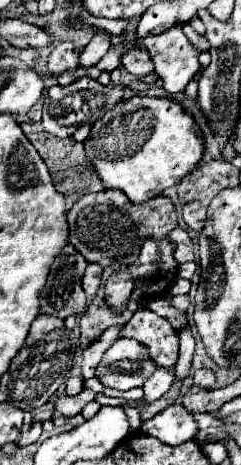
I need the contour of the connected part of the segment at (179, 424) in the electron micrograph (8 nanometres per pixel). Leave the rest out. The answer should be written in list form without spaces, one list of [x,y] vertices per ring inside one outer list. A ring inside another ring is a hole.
[[[171,404],[163,412],[155,414],[151,420],[147,420],[141,426],[143,434],[151,434],[159,438],[161,442],[169,442],[171,446],[183,444],[187,440],[193,440],[199,432],[197,420],[193,418],[191,412],[187,412],[179,404]]]

